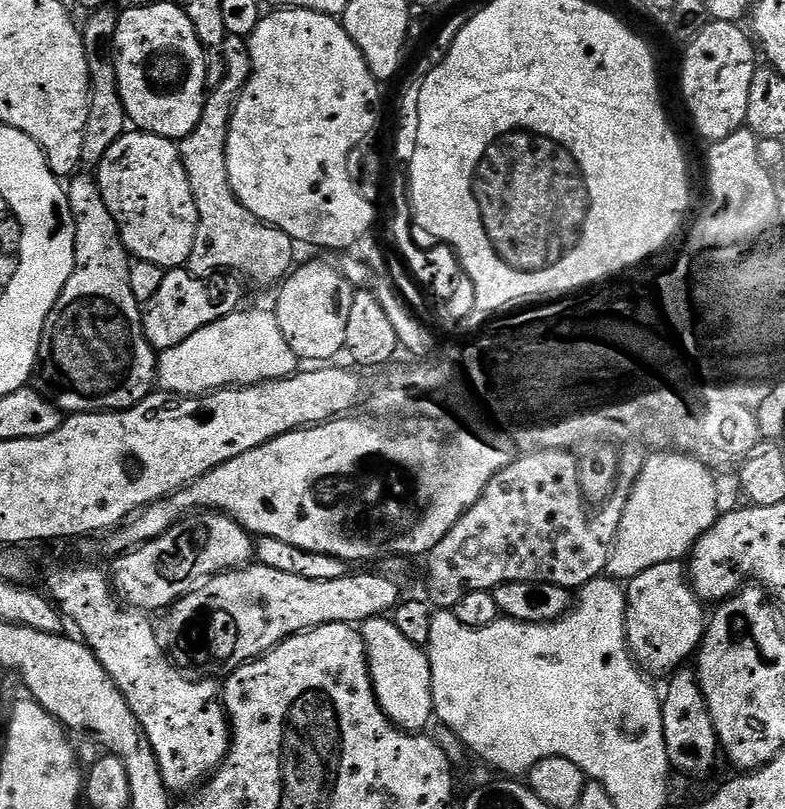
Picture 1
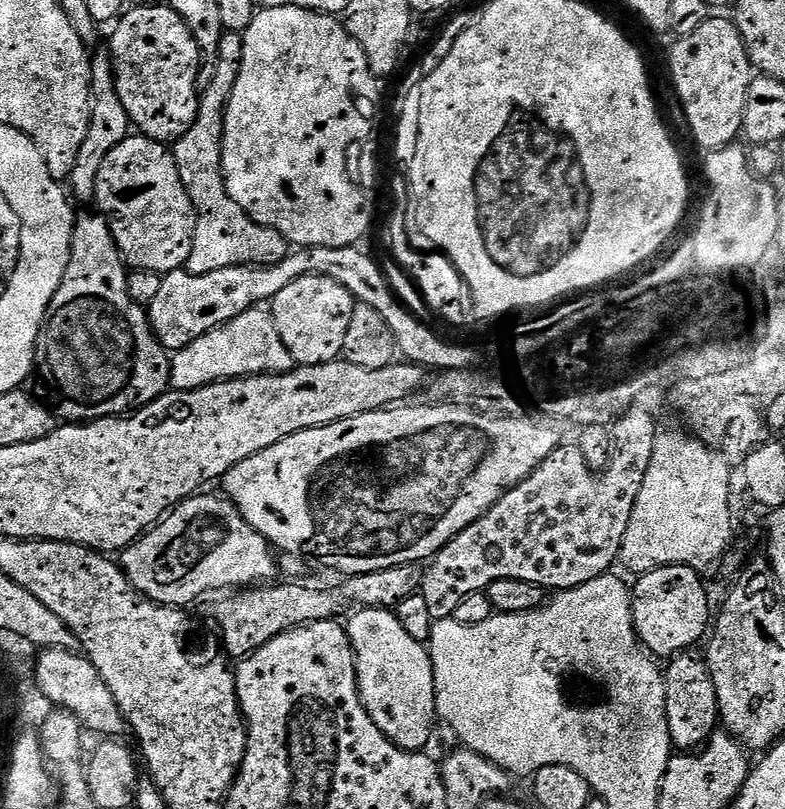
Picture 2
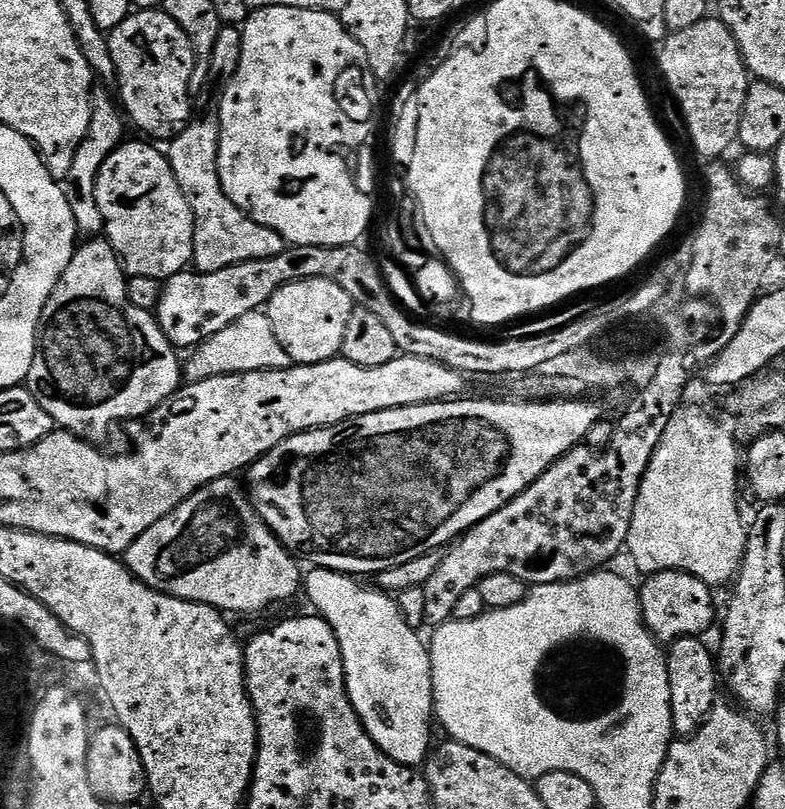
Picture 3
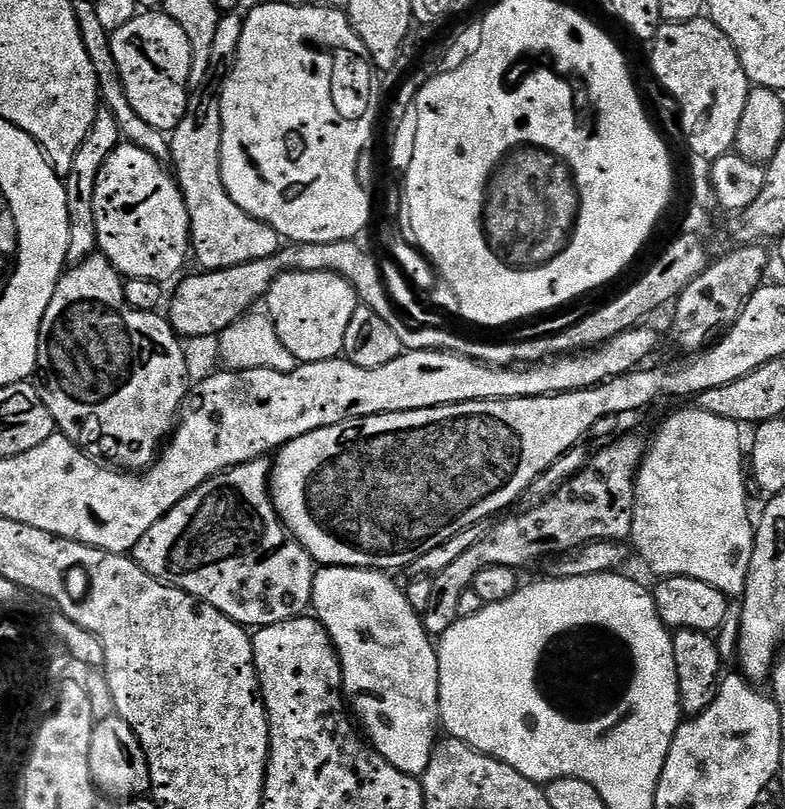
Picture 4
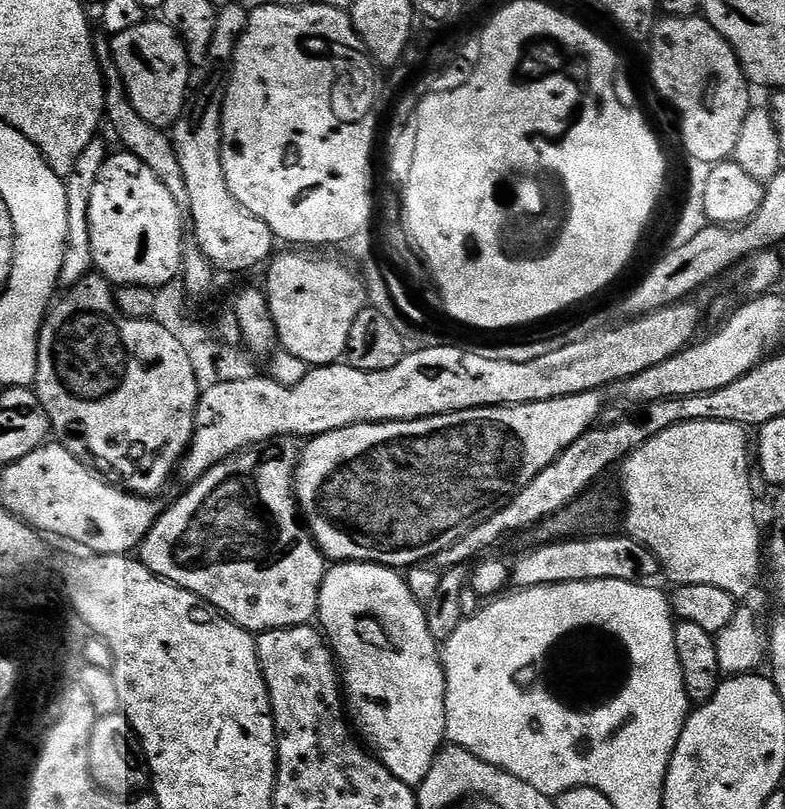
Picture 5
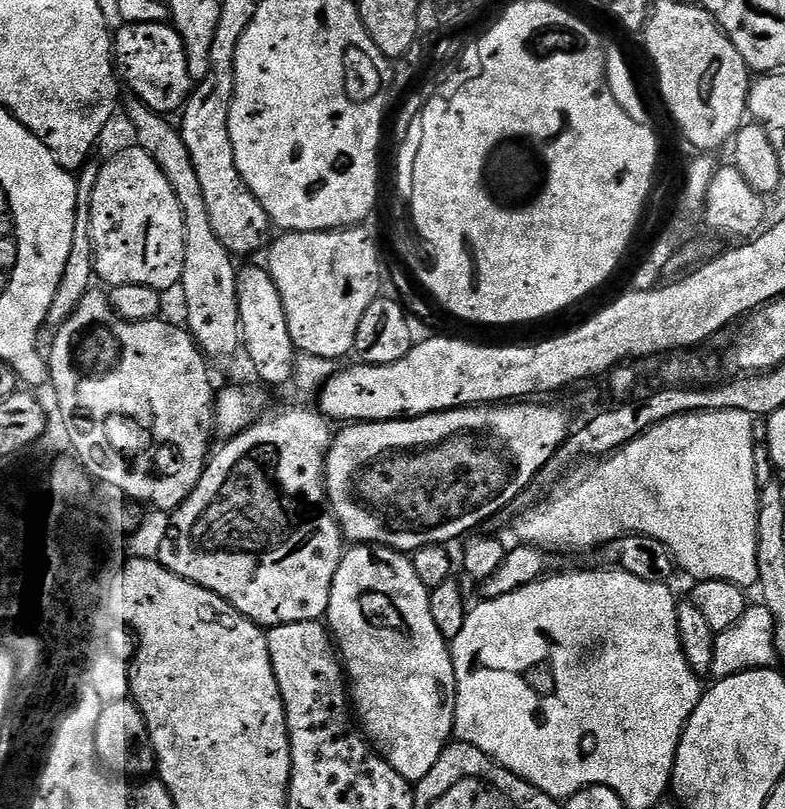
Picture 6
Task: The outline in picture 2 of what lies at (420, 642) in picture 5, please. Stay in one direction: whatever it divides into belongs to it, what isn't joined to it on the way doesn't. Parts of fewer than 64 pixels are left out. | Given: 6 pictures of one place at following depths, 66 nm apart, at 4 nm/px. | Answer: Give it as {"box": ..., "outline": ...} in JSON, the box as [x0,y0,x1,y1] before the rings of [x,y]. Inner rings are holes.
{"box":[346,608,438,752],"outline":[[[387,608],[353,611],[347,617],[346,627],[356,655],[360,700],[370,718],[374,718],[374,726],[378,726],[390,742],[408,752],[427,749],[428,739],[432,736],[432,723],[438,720],[436,679],[429,649],[410,638],[402,622],[398,622],[395,611]]]}

